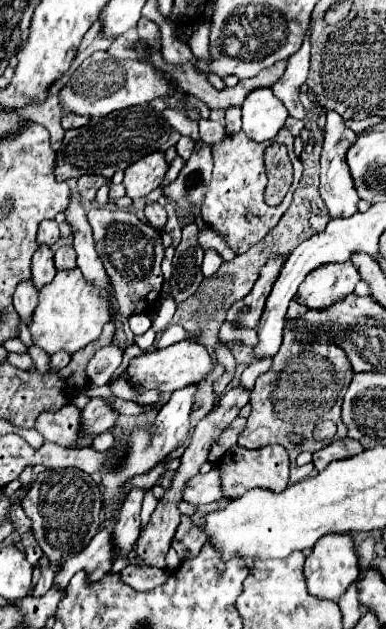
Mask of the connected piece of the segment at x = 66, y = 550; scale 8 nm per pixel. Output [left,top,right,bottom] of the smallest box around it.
[22,469,102,565]

